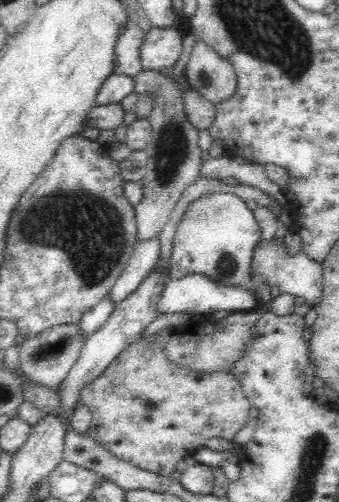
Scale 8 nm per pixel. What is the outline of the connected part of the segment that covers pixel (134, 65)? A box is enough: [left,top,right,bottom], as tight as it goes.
[112,19,145,78]

